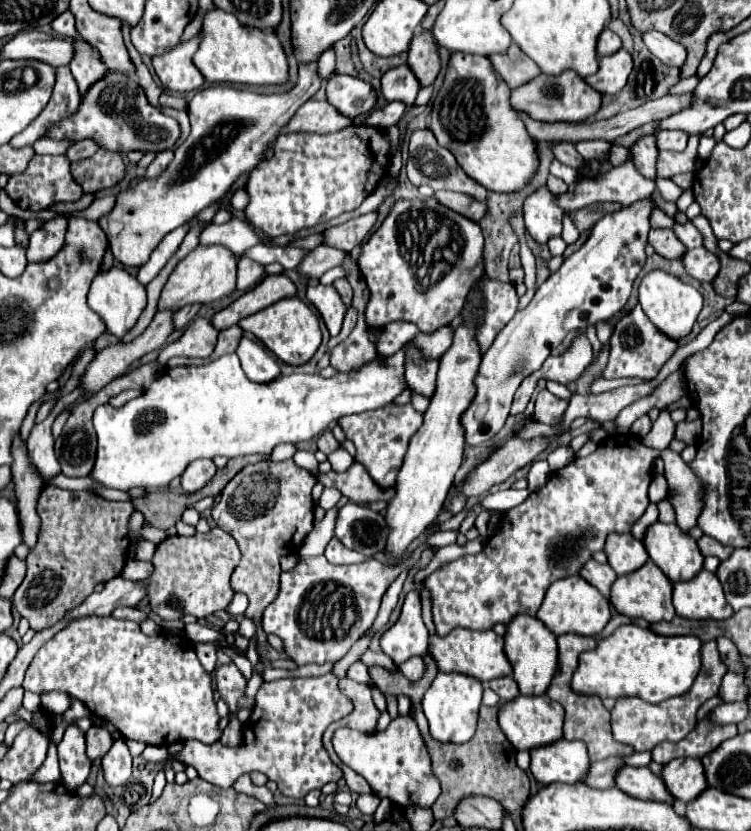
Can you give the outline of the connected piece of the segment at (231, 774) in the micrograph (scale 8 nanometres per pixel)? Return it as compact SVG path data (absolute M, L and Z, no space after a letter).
M331 673L307 679L287 677L265 681L255 695L255 711L245 723L243 747L225 747L223 743L207 745L191 739L183 743L183 749L173 753L169 761L179 759L185 765L193 765L201 779L223 789L229 789L243 773L261 771L277 783L283 795L293 799L305 797L309 791L341 779L341 769L331 765L327 751L321 751L321 735L327 725L353 711L353 703L339 693L337 683L339 679Z

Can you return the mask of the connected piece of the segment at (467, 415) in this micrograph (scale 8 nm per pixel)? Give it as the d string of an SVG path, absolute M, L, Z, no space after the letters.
M651 195L635 203L635 207L621 207L619 211L607 213L599 219L585 245L565 259L559 271L549 275L549 279L537 289L531 303L517 311L515 317L501 329L493 345L483 355L475 379L479 391L461 417L467 445L489 441L503 429L513 395L523 379L545 363L551 349L557 347L569 331L609 319L623 309L631 295L633 281L645 263L647 233L651 229L649 217L653 207Z

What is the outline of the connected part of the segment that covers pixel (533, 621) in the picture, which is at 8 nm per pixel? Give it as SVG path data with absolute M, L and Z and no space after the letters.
M517 615L505 633L505 655L513 665L513 679L519 685L523 695L545 695L551 685L551 675L555 675L557 667L557 641L537 617Z

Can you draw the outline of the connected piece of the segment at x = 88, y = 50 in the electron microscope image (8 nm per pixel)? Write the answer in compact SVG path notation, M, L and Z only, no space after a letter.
M81 39L71 41L75 43L75 59L71 59L69 69L79 85L79 93L83 95L97 79L105 75L105 63L99 59L95 47L87 47L87 43L81 43Z

